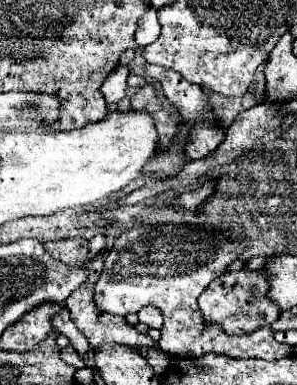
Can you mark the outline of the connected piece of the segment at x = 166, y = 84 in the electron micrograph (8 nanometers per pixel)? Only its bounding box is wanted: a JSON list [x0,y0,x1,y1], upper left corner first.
[144,64,224,160]

